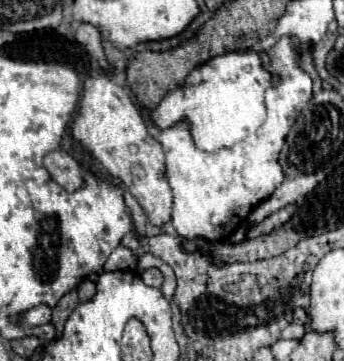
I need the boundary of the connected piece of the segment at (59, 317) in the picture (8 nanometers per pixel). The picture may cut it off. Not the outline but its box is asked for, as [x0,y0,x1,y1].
[51,291,77,339]

